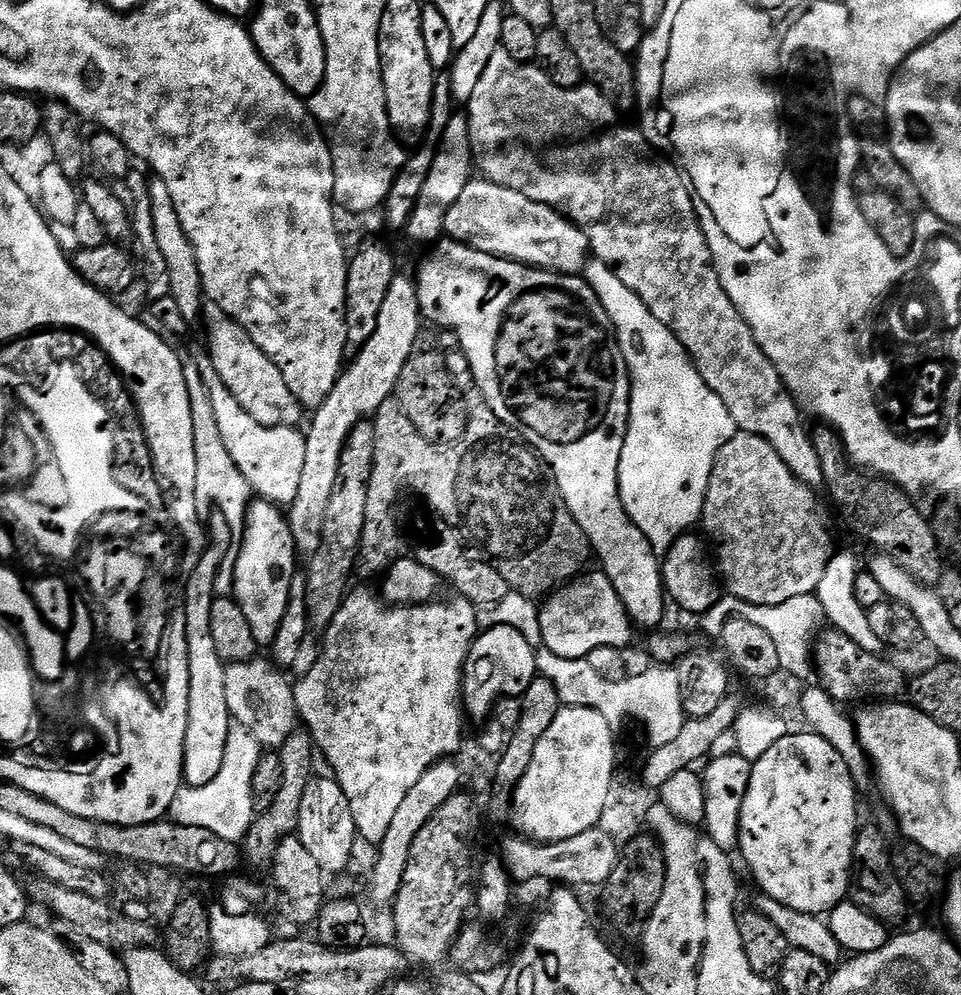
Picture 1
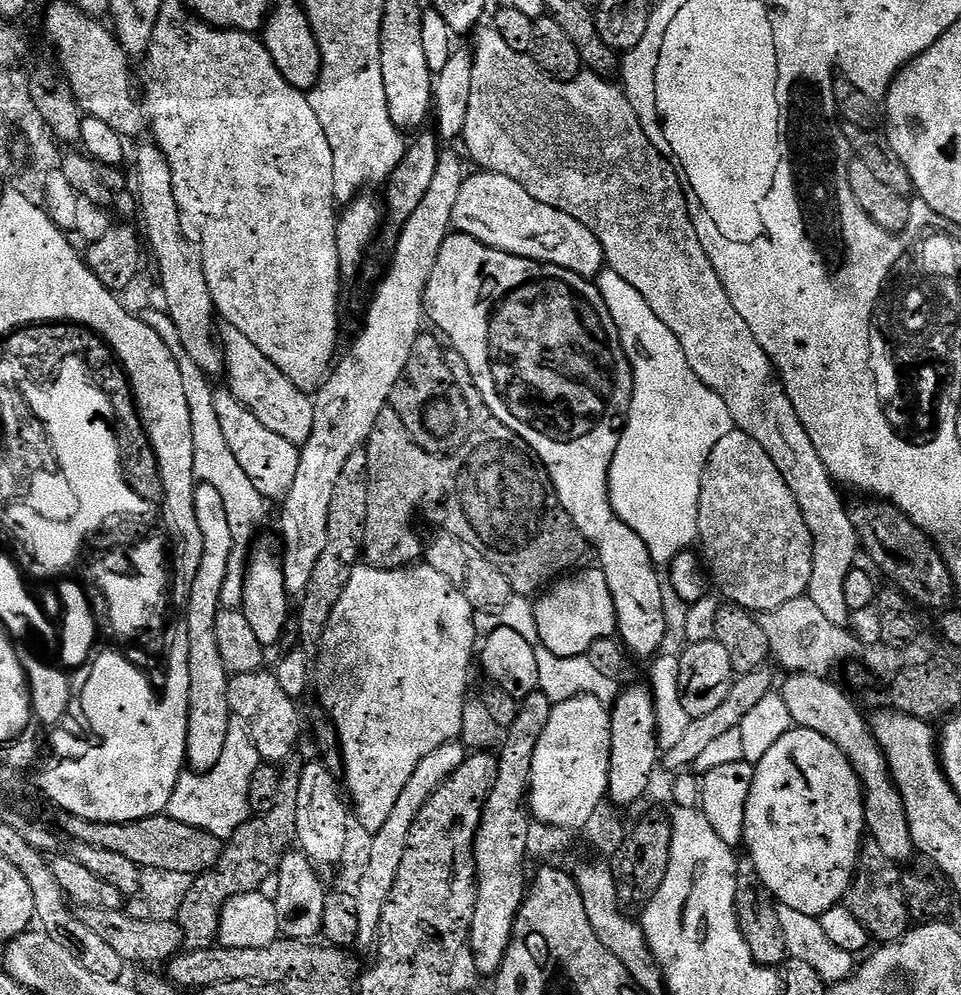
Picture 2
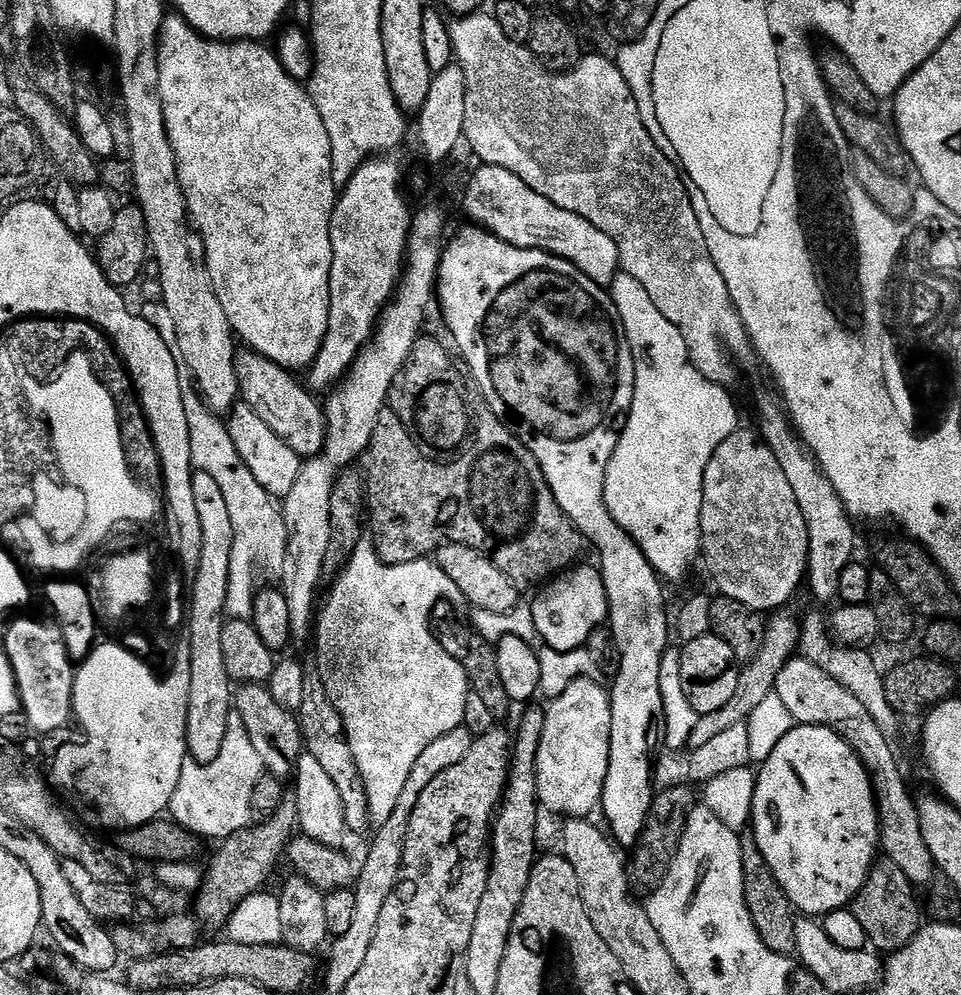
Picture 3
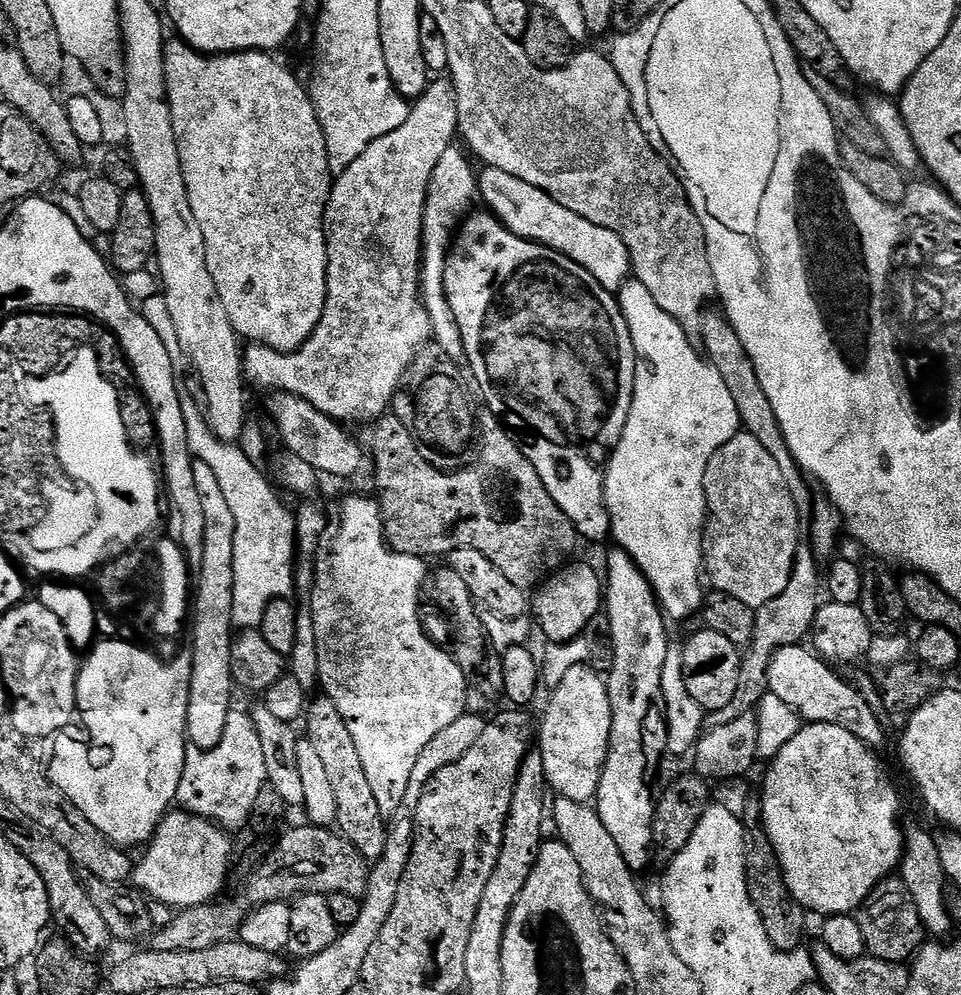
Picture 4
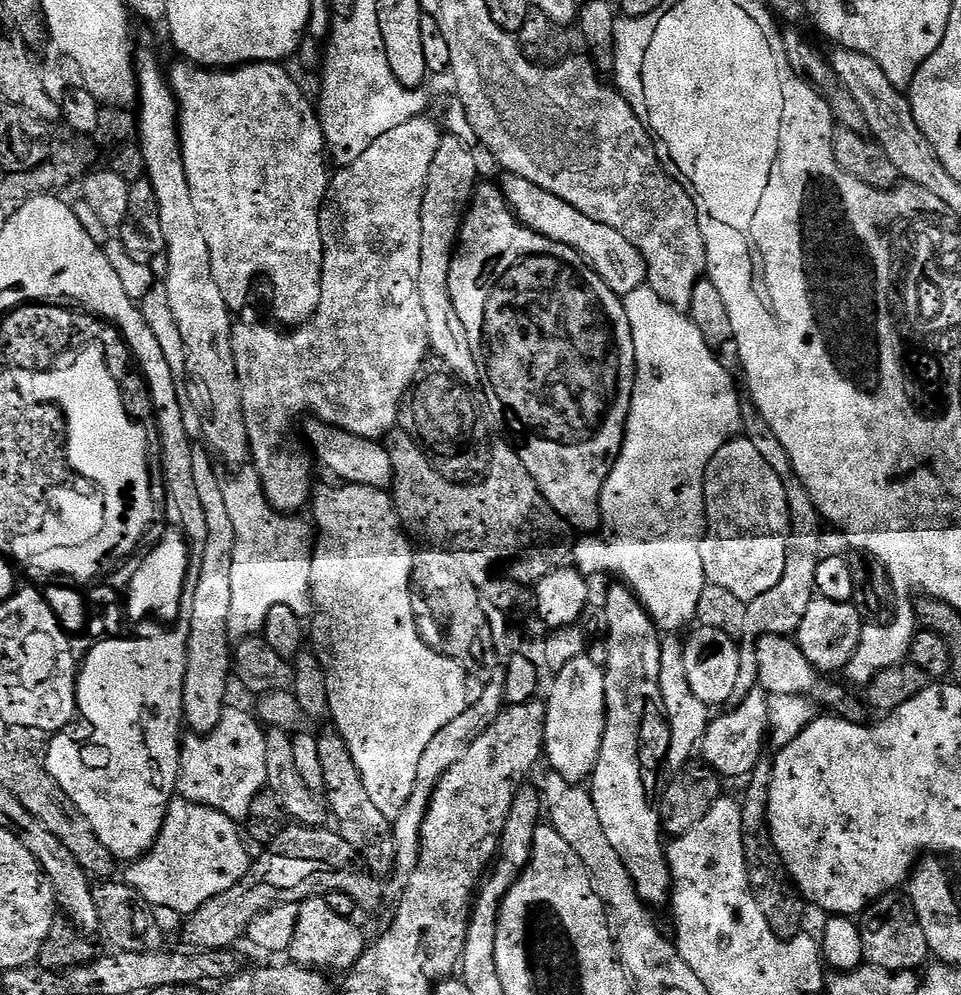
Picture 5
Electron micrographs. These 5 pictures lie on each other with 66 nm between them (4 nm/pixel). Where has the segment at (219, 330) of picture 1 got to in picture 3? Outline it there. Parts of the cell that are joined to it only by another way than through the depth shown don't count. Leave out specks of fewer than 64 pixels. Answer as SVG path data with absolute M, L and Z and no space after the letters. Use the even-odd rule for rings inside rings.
M240 350L236 353L236 373L243 403L248 404L294 454L302 458L319 456L328 440L328 427L321 401L316 401L303 383L295 380L289 369L278 366L257 352ZM312 395L312 396L311 396Z

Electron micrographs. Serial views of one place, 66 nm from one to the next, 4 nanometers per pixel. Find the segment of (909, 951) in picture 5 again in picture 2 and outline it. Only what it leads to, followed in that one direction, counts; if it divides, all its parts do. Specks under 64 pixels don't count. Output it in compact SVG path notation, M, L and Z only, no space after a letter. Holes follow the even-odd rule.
M869 839L860 853L858 872L862 880L864 876L864 884L856 882L849 888L846 907L854 914L854 918L858 918L858 922L862 922L873 941L880 940L876 942L886 945L902 939L913 927L914 921L904 893L901 865L886 858L878 842Z

